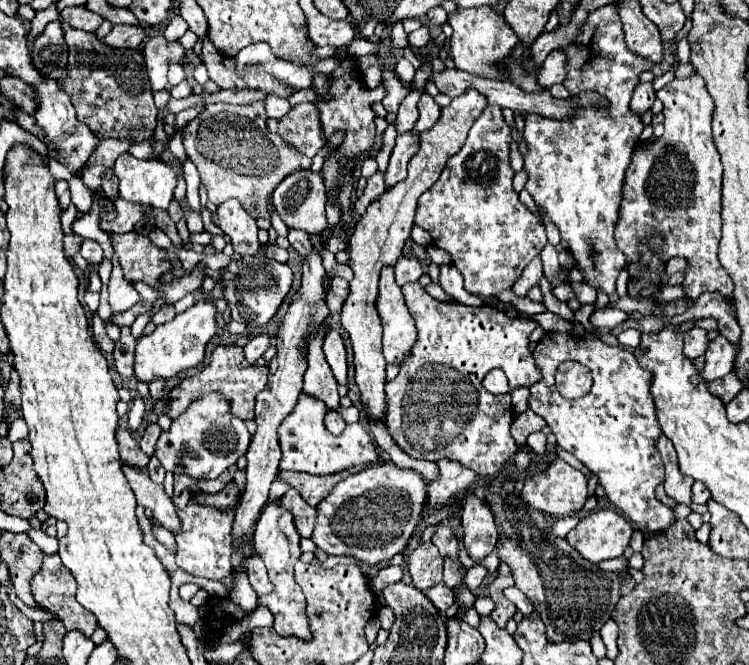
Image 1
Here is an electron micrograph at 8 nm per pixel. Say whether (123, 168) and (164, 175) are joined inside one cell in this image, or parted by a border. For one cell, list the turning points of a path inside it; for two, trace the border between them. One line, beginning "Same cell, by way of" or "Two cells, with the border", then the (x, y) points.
Same cell, by way of (140, 171)

